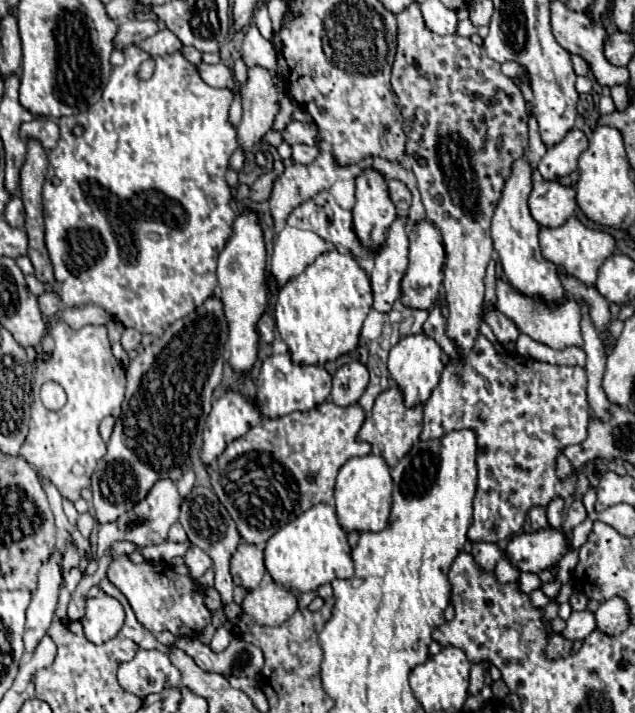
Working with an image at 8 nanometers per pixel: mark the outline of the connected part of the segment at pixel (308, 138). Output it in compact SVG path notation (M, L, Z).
M289 122L283 130L283 140L293 146L293 144L317 144L317 126L309 122Z

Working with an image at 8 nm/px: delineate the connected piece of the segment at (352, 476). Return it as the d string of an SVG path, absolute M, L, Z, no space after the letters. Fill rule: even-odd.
M367 454L363 458L349 458L335 482L335 510L337 520L345 532L379 532L387 526L391 512L391 488L393 480L389 474L389 466L381 456Z

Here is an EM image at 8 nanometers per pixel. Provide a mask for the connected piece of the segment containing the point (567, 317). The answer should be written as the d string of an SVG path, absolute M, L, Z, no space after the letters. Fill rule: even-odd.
M499 280L497 282L497 308L505 316L509 316L523 334L531 336L537 342L543 342L543 344L557 348L557 350L567 348L567 346L583 346L581 328L579 328L581 312L579 312L577 302L571 300L571 298L565 300L563 304L559 304L559 306L547 306L537 298L529 298L529 296L519 294L517 290L511 288L511 284Z

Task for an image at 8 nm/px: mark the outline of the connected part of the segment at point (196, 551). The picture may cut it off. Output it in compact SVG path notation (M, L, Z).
M189 546L189 550L185 552L185 556L183 556L183 560L185 560L185 566L187 566L187 570L189 570L189 576L191 578L195 578L195 580L199 580L209 568L211 568L211 558L201 550L201 548L197 548L197 546Z

